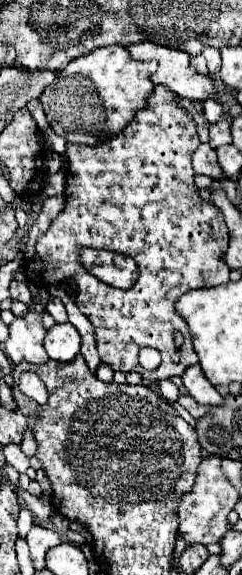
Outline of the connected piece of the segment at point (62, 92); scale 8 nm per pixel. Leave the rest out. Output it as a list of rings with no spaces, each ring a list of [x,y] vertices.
[[[121,45],[99,47],[71,61],[65,71],[59,71],[55,83],[43,91],[39,101],[57,135],[65,137],[69,143],[99,145],[119,135],[133,119],[133,113],[147,105],[147,95],[155,87],[150,77],[156,69],[156,61],[135,61]]]

